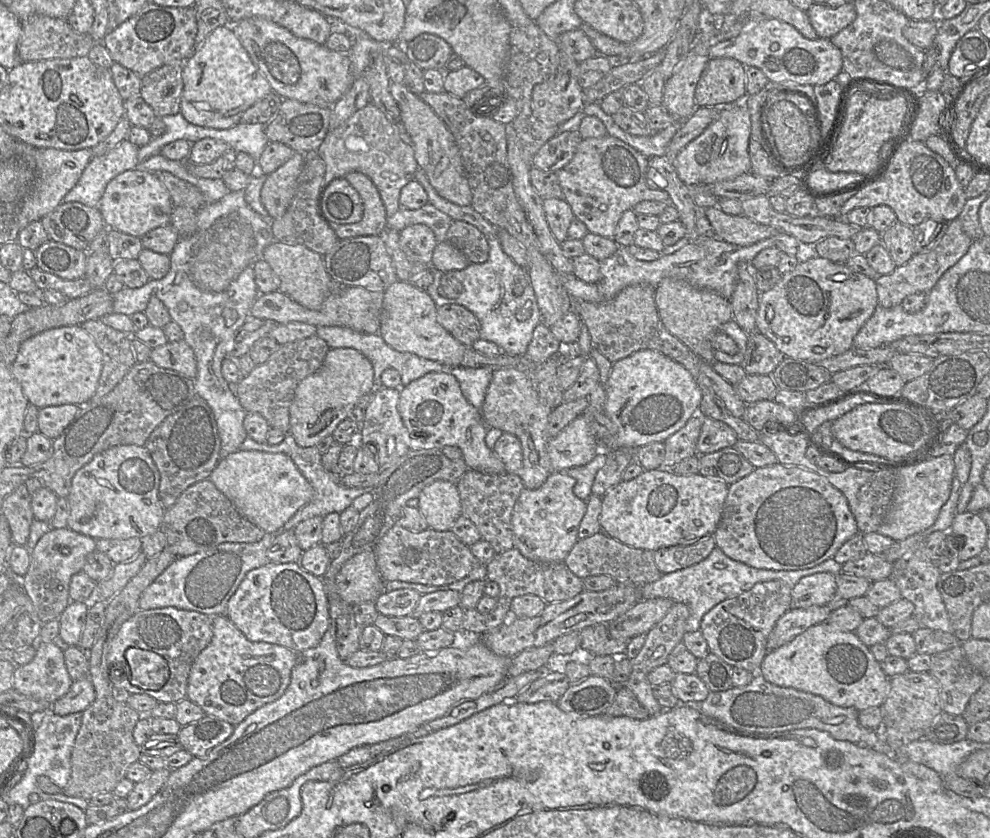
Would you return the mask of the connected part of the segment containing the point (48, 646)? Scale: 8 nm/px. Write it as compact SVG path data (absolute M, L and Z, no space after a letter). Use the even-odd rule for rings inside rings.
M40 639L36 648L32 661L16 665L13 689L52 705L73 683L64 659L64 646L58 641Z

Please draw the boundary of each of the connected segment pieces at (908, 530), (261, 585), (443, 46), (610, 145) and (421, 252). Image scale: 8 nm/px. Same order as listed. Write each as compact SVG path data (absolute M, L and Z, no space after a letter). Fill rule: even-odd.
M942 455L923 459L894 471L895 489L892 504L877 533L894 541L901 541L912 535L921 534L936 522L942 506L950 495L955 465L953 456Z
M270 561L247 572L228 601L226 615L249 640L282 645L297 653L317 646L330 626L329 603L323 579L305 570L299 562Z
M422 33L404 45L406 56L422 70L437 69L447 72L446 63L453 53L441 37Z
M606 135L582 139L571 161L554 173L574 217L585 224L588 232L613 238L622 213L637 203L644 200L670 202L666 191L647 186L647 168L647 157L618 138Z
M414 224L400 232L400 247L406 256L417 263L429 265L437 245L433 231L424 224Z

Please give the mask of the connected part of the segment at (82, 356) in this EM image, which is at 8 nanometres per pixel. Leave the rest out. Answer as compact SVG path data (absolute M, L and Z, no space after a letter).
M80 325L45 330L24 341L11 365L13 376L30 404L44 408L63 404L82 405L94 396L103 369L103 354Z

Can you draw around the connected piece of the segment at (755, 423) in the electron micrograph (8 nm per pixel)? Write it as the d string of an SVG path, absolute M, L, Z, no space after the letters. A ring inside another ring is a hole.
M761 400L747 405L743 419L760 433L768 422L788 428L799 413L774 400Z

